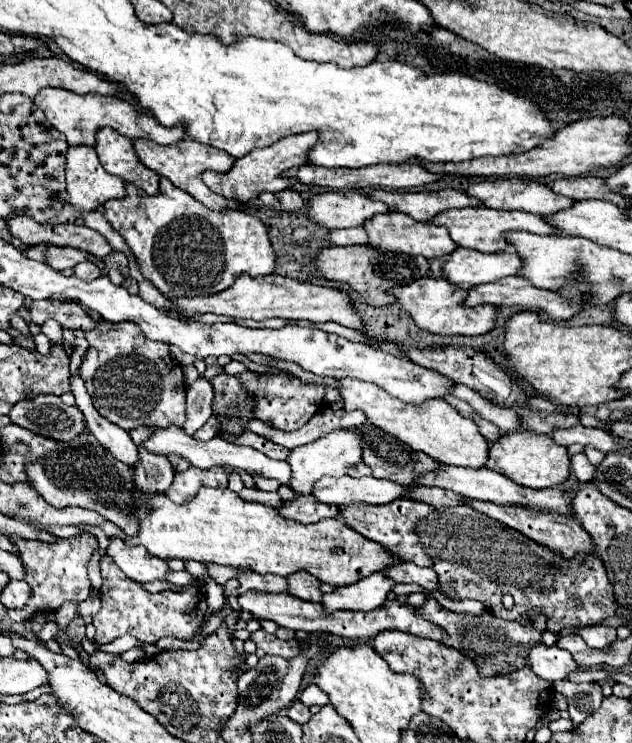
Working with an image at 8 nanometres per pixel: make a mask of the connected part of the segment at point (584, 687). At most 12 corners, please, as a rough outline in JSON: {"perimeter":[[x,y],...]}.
{"perimeter":[[556,681],[574,725],[594,715],[604,699],[598,683]]}

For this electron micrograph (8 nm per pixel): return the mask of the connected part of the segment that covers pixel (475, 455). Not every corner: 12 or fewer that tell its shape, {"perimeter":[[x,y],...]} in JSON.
{"perimeter":[[342,379],[346,411],[446,465],[486,467],[478,425],[438,399],[416,407]]}

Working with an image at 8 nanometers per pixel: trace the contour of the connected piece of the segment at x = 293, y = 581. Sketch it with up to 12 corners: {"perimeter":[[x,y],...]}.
{"perimeter":[[306,571],[288,575],[288,593],[318,603],[320,581]]}

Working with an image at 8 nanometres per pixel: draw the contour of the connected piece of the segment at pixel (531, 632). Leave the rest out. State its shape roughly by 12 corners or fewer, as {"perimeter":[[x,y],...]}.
{"perimeter":[[434,597],[416,613],[444,629],[444,645],[472,659],[480,677],[528,667],[546,619],[510,623],[482,611],[454,613]]}

